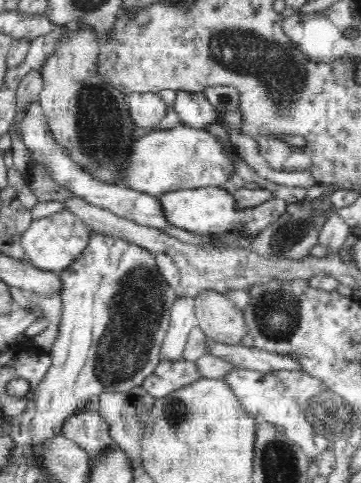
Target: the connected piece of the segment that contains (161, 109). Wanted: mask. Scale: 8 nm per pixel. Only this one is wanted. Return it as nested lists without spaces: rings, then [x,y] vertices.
[[[156,92],[128,94],[126,100],[134,125],[142,129],[157,129],[169,108]]]

